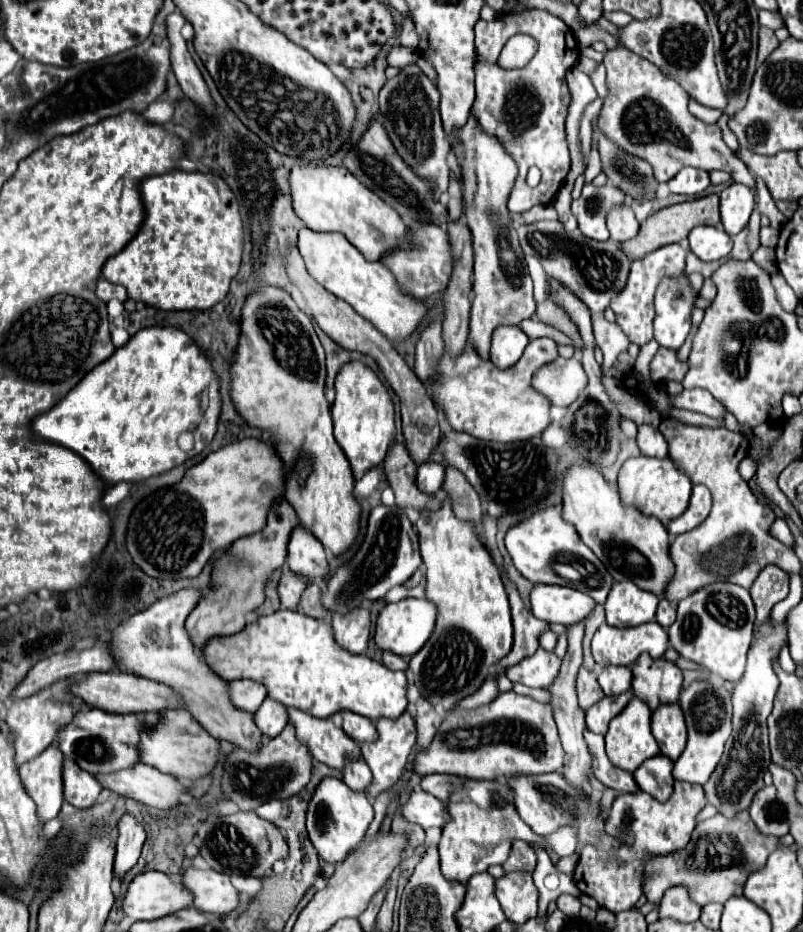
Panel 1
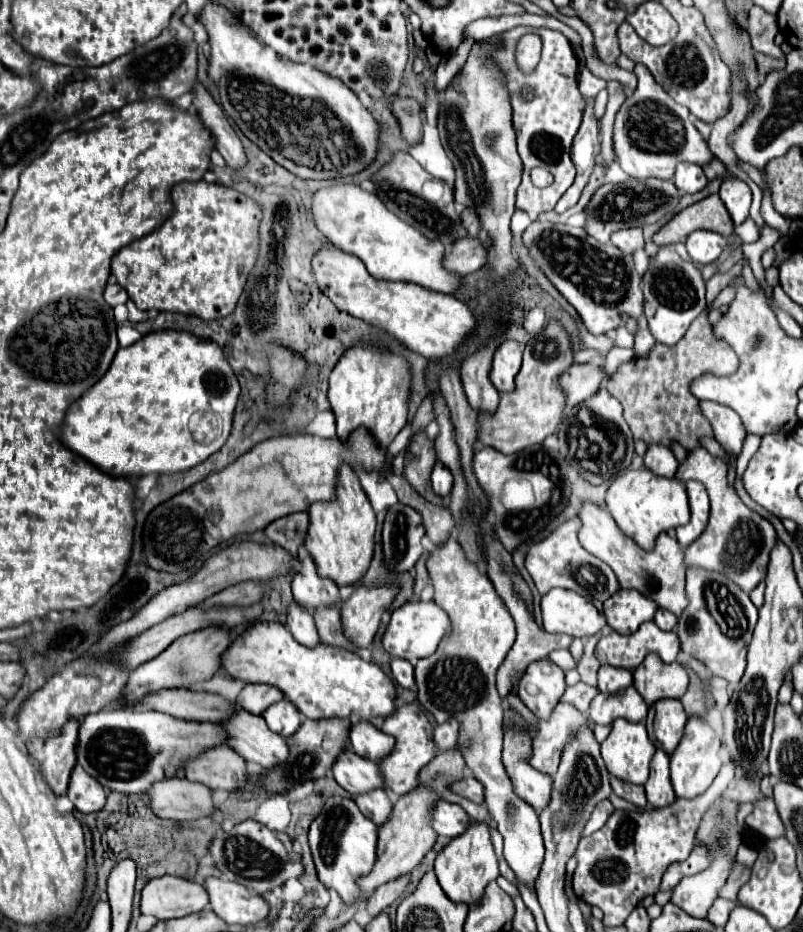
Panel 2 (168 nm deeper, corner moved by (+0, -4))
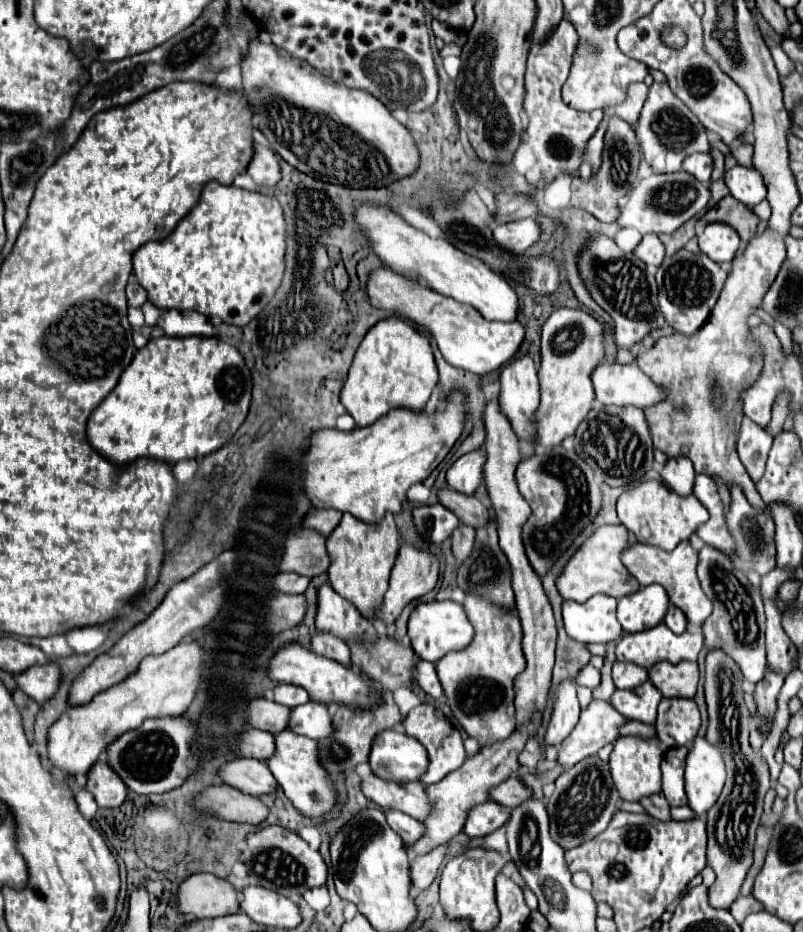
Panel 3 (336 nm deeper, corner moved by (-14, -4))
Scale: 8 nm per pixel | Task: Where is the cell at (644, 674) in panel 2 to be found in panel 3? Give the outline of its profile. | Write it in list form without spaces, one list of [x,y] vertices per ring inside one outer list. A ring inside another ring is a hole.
[[[661,661],[649,669],[649,681],[661,691],[663,697],[695,697],[699,683],[697,663],[669,663]]]

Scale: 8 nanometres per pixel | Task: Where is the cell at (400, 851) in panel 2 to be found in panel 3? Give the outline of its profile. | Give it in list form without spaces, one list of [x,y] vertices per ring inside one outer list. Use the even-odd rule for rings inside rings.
[[[513,733],[507,741],[499,741],[499,745],[491,745],[487,749],[481,749],[477,755],[467,757],[467,761],[459,769],[451,771],[443,781],[427,785],[425,793],[429,797],[431,813],[423,821],[425,833],[421,839],[407,845],[407,851],[413,851],[413,855],[421,857],[431,849],[449,843],[463,829],[467,809],[471,809],[471,805],[487,801],[487,789],[491,789],[491,785],[499,785],[499,781],[505,781],[509,775],[515,773],[515,769],[519,767],[519,745],[523,745],[523,737],[519,737],[519,733]]]

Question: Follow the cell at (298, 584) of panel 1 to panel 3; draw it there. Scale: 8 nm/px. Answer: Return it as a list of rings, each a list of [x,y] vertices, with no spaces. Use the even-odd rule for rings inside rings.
[[[317,631],[317,633],[311,637],[311,649],[313,649],[315,653],[323,655],[323,657],[341,661],[343,665],[351,665],[351,659],[349,659],[349,647],[345,645],[343,639],[335,637],[333,633]]]

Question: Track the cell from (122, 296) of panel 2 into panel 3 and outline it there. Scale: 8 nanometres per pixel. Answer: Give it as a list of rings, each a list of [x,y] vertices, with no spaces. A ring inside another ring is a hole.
[[[131,275],[129,285],[127,285],[127,301],[131,307],[141,307],[147,301],[147,293],[145,289],[137,283],[137,279]]]

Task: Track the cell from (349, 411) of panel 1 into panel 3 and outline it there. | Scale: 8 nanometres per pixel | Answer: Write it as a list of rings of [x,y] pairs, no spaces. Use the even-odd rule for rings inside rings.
[[[391,317],[373,325],[361,341],[341,389],[341,403],[357,427],[367,427],[391,409],[423,409],[435,385],[437,367],[429,339],[417,333],[407,321]]]

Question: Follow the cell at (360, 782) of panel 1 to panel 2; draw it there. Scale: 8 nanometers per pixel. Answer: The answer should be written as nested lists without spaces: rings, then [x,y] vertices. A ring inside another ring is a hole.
[[[381,789],[355,797],[355,803],[361,809],[361,813],[369,817],[375,825],[383,825],[385,821],[389,821],[391,811],[393,811],[393,803],[389,801],[387,793]]]

